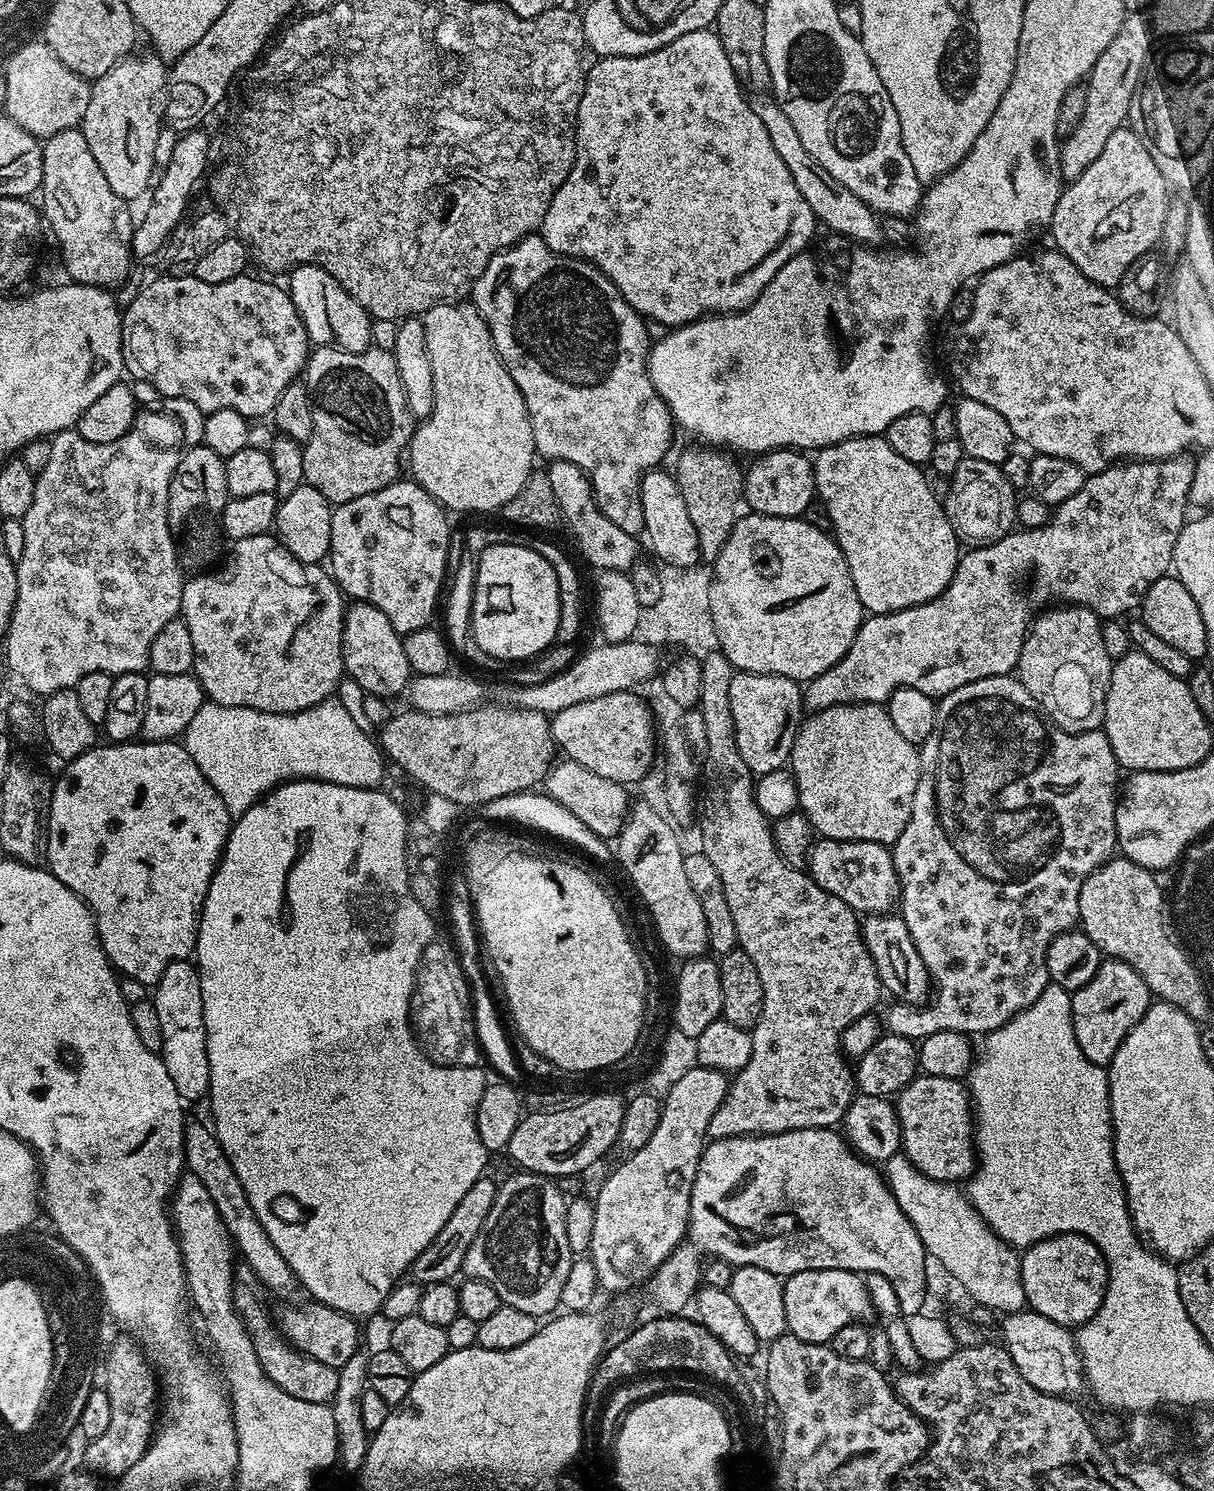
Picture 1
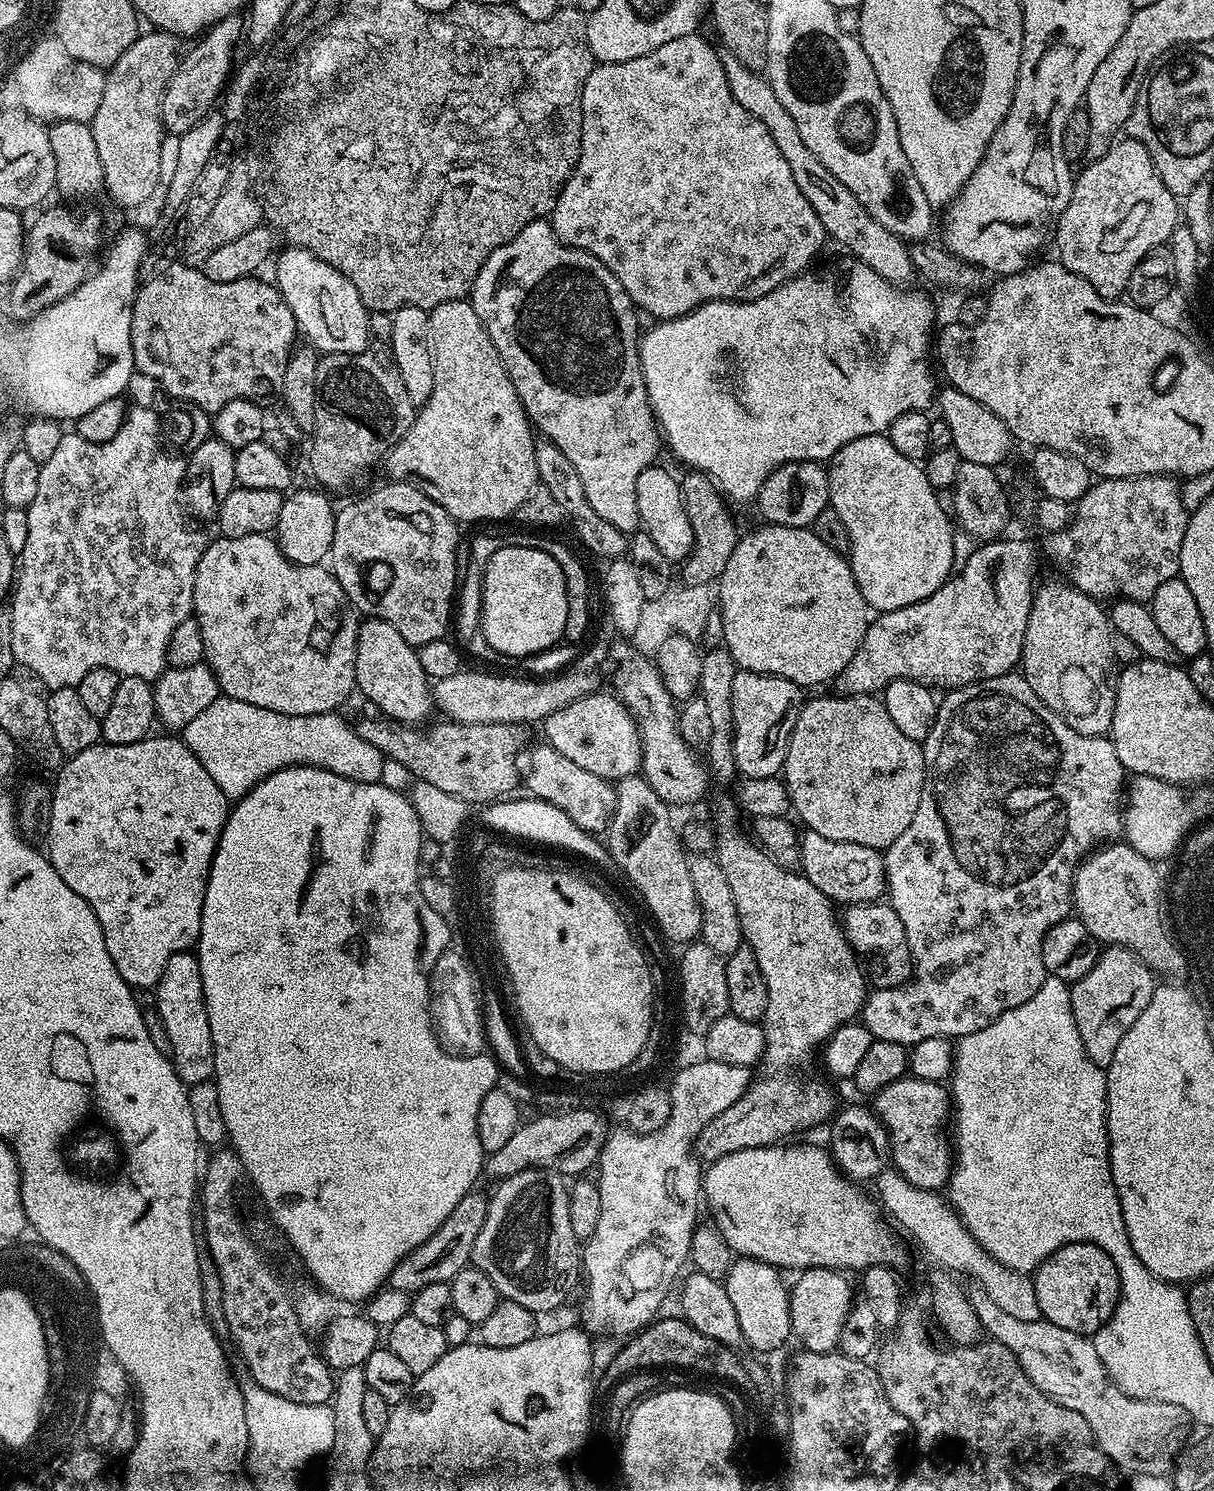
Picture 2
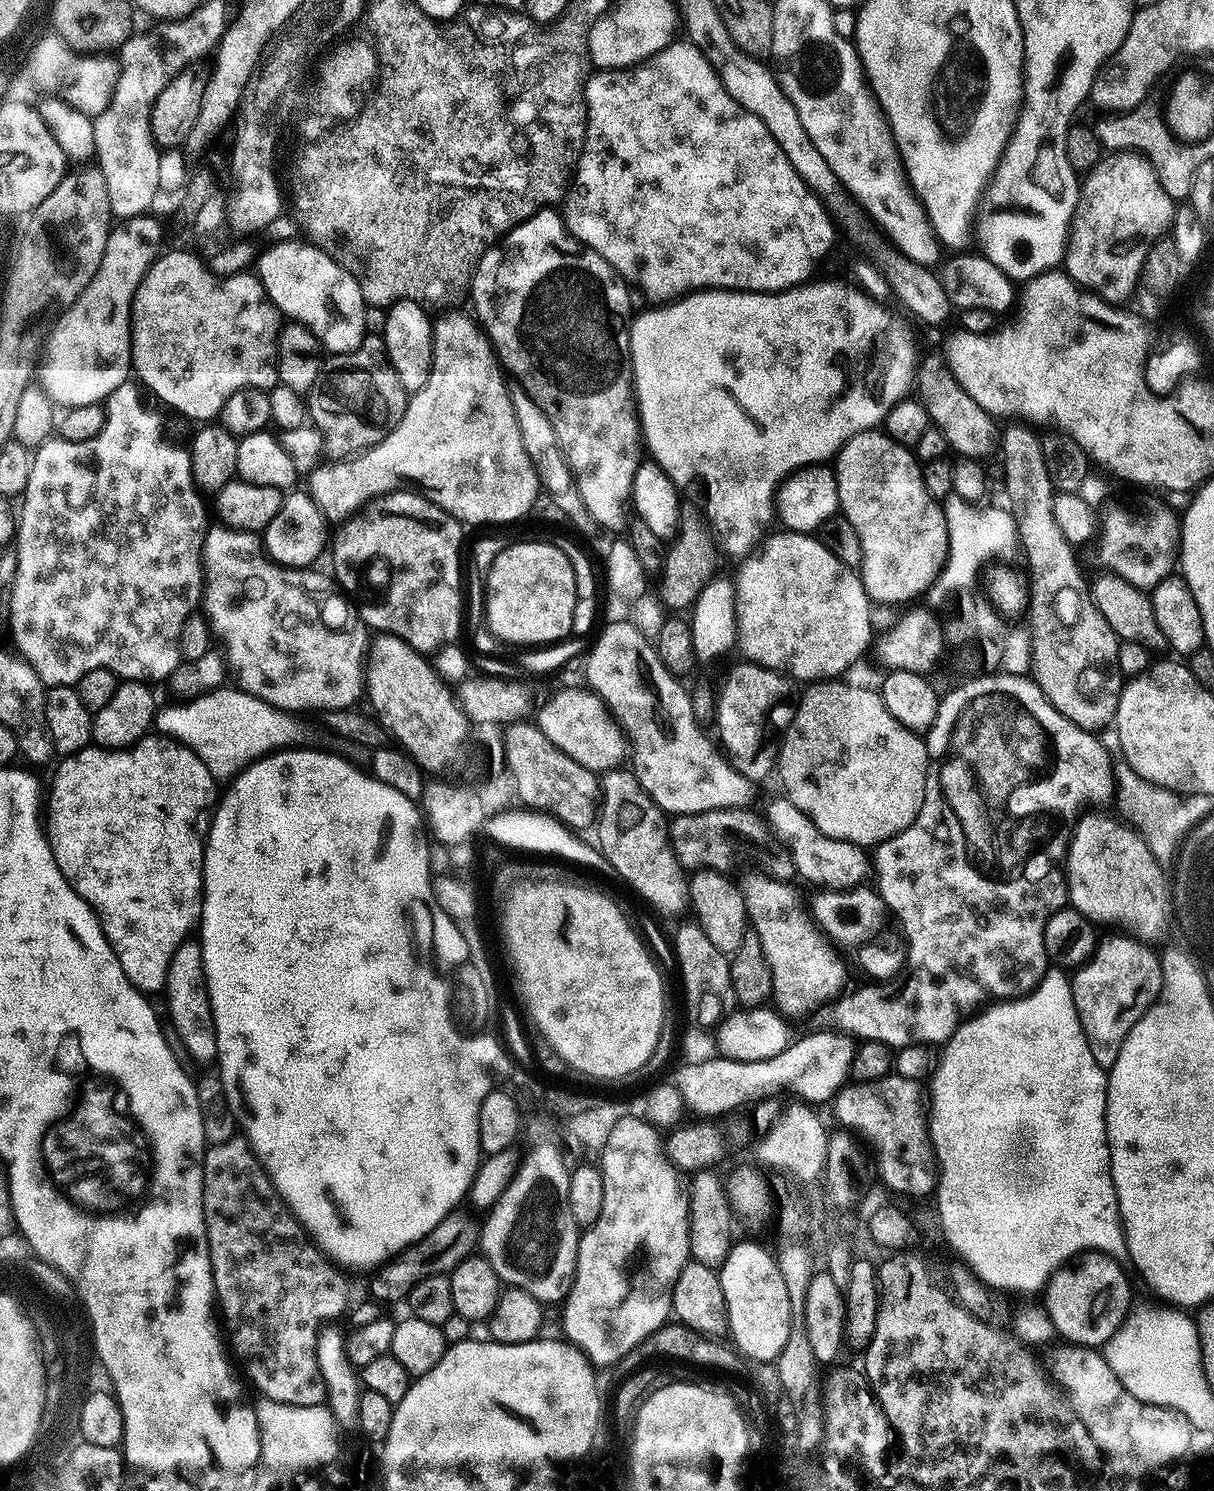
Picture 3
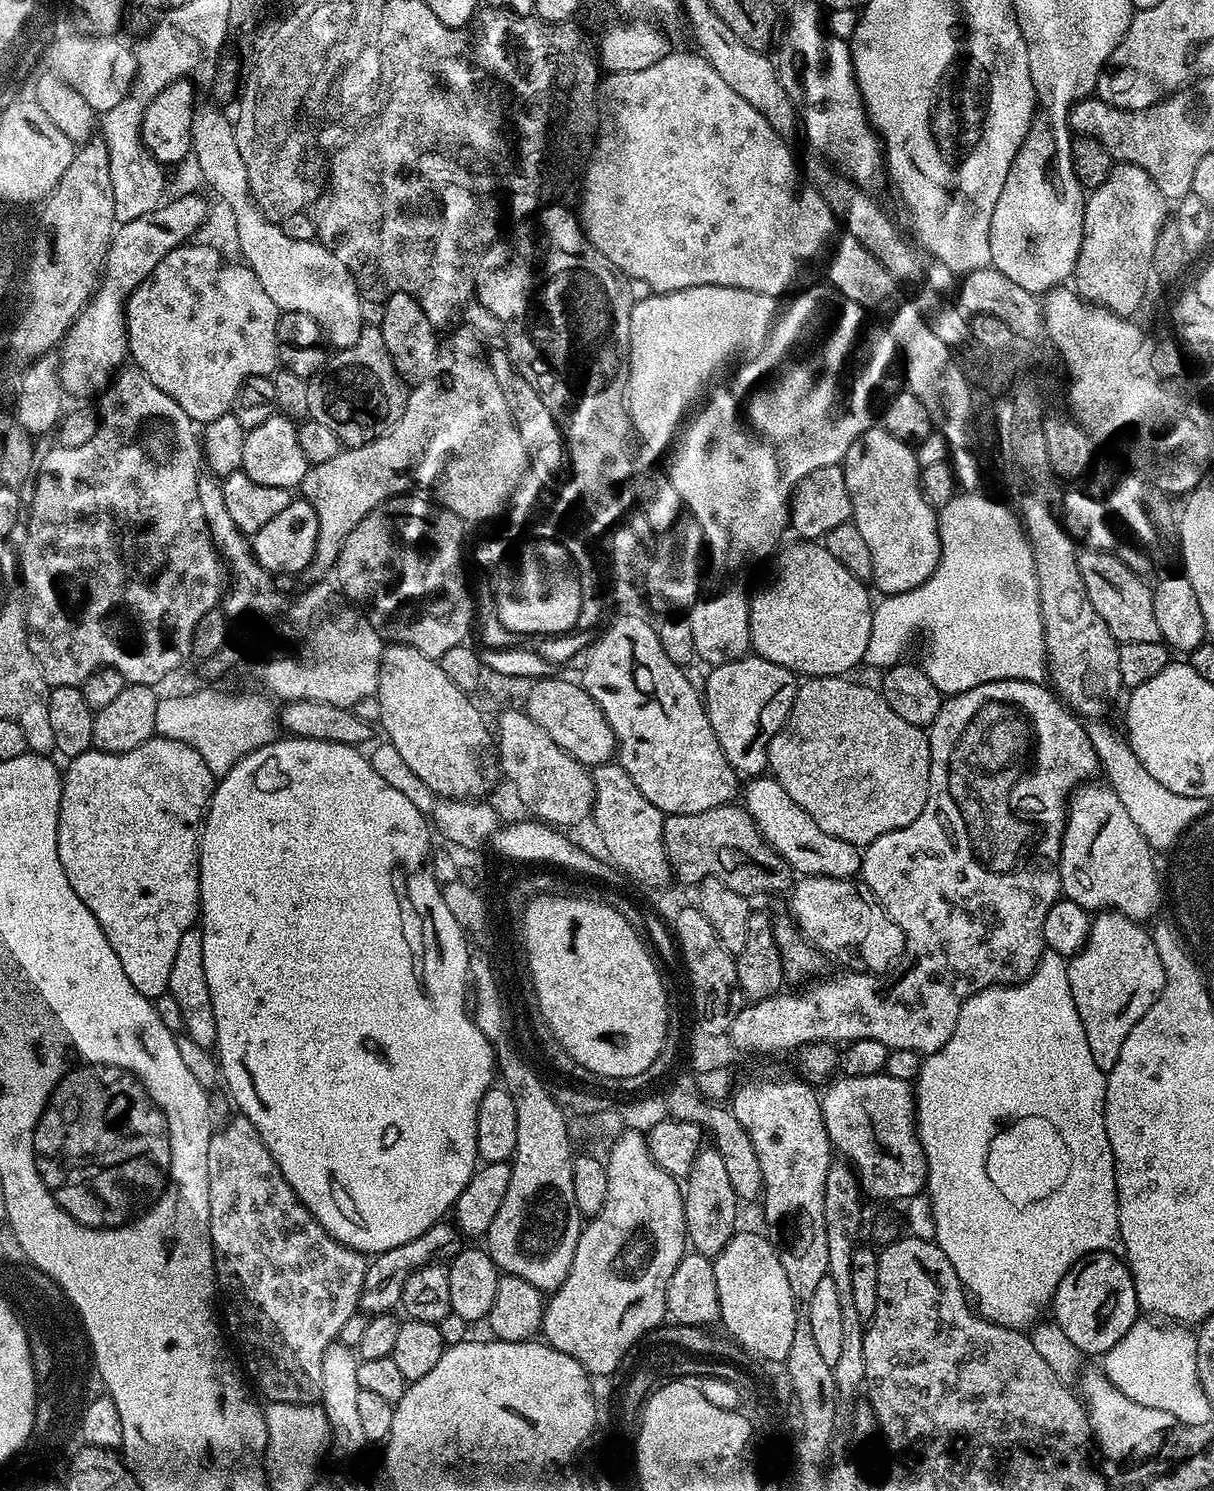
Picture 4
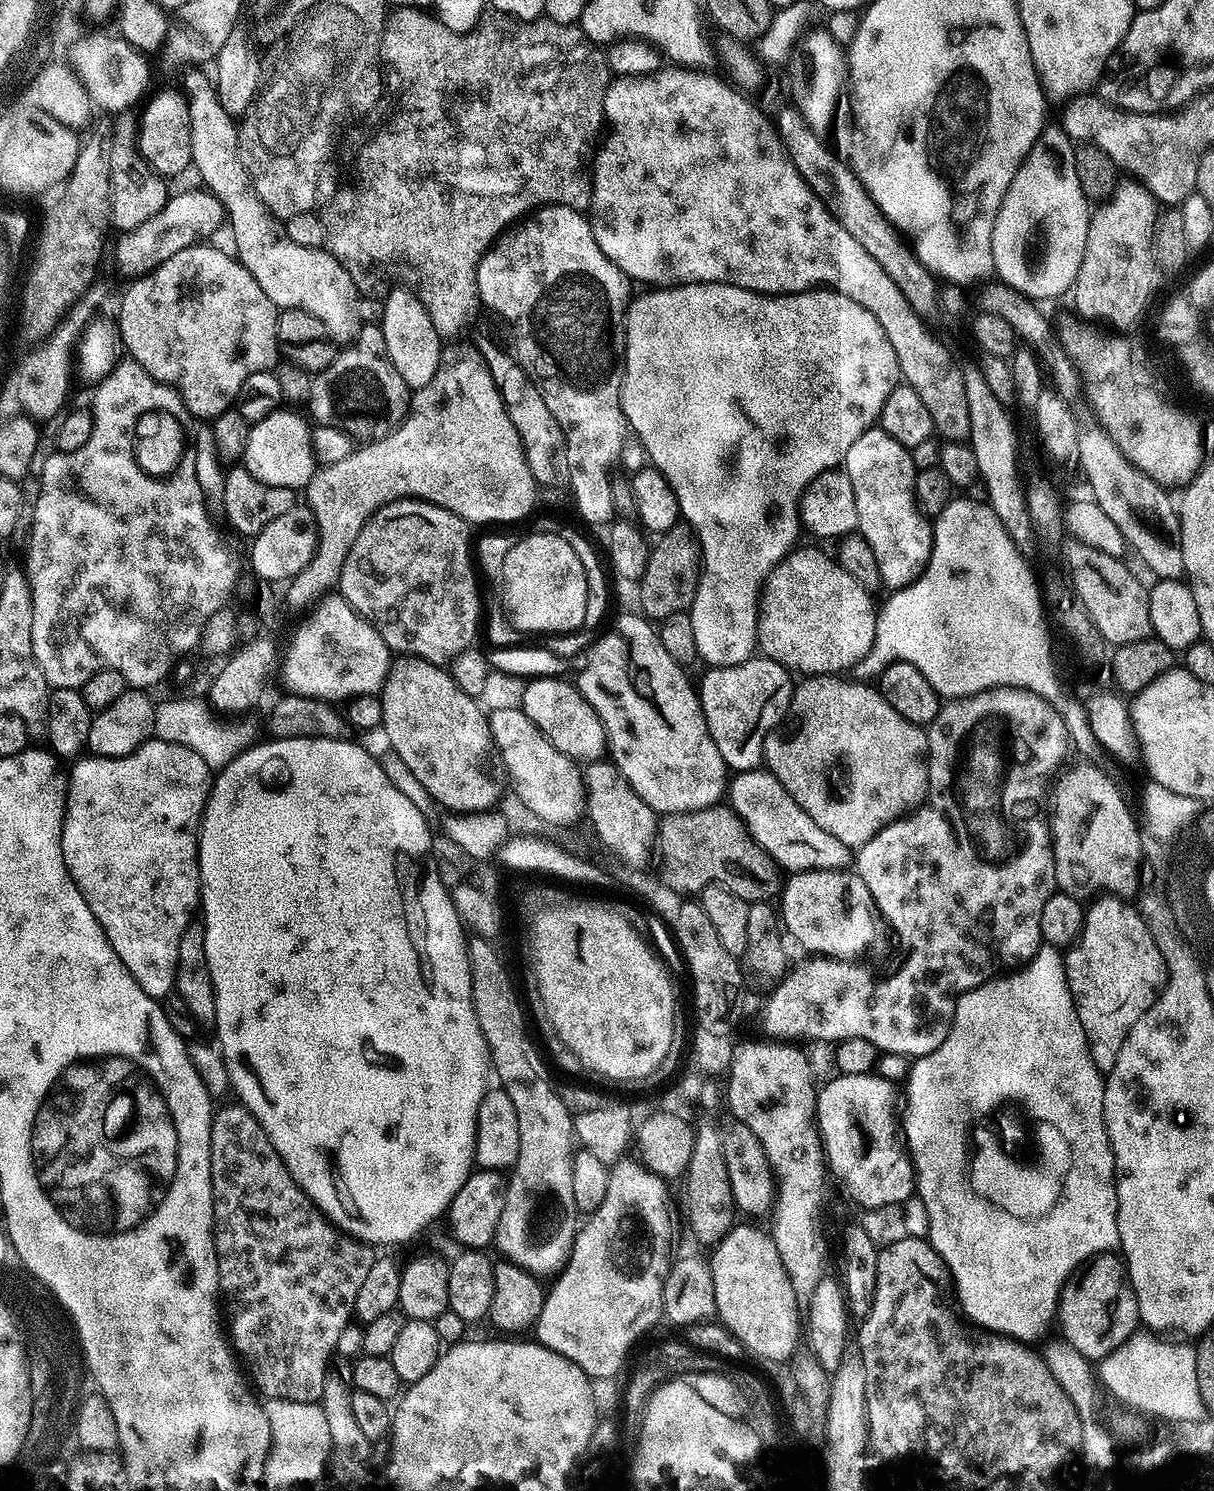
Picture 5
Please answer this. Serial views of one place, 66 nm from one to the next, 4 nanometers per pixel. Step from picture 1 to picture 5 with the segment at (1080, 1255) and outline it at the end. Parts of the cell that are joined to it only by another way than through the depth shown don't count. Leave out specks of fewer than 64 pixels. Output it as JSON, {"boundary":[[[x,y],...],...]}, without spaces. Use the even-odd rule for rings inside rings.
{"boundary":[[[1115,1251],[1102,1252],[1099,1256],[1093,1256],[1087,1264],[1083,1265],[1065,1284],[1058,1305],[1058,1328],[1064,1331],[1063,1339],[1078,1354],[1082,1354],[1089,1362],[1099,1362],[1109,1356],[1118,1346],[1122,1346],[1128,1339],[1135,1336],[1140,1324],[1138,1314],[1138,1302],[1132,1289],[1132,1283],[1128,1281],[1128,1270],[1124,1261]]]}

